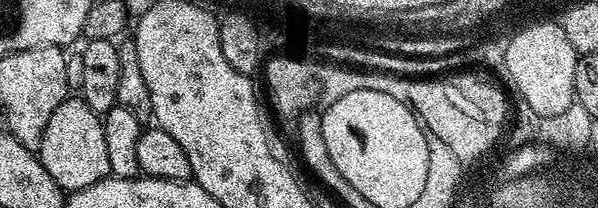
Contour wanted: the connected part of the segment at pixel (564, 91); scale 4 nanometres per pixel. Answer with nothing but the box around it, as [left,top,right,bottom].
[504,23,579,117]

